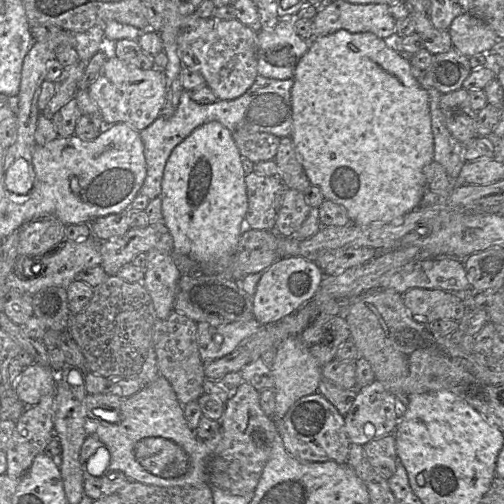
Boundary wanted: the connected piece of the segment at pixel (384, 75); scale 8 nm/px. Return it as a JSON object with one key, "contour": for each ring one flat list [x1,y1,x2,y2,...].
{"contour":[[339,30,312,39,308,51,300,58,295,68,293,80,294,85,291,89,293,127,290,137,311,184,322,191,325,199,343,206,352,221,351,224,360,226,371,225,373,222,391,223,420,206,427,190,424,168,434,161,429,99,426,91,413,76,410,62,394,49,391,40,379,38,371,32,351,33,347,30]]}

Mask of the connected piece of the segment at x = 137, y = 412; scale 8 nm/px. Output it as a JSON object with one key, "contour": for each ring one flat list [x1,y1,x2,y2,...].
{"contour":[[160,374,160,376,152,383,145,385,140,391,134,395,125,399,121,406,121,412,118,413,118,421,116,423,108,423,100,418,100,424,91,426,89,429,89,434,94,434,102,441,105,447,110,453,110,461,106,472,110,471,120,471,123,472,129,480,140,482,147,485,155,485,161,487,174,487,174,486,196,486,205,483,209,483,208,475,208,461,213,452,205,445,204,441,198,438,195,430,192,430,185,418,184,407,179,402,177,395,172,388,170,382]]}

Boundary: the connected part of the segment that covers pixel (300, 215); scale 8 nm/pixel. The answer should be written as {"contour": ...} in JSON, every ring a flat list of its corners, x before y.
{"contour":[[287,188,276,218,276,228,285,237,294,236,312,211,303,192]]}

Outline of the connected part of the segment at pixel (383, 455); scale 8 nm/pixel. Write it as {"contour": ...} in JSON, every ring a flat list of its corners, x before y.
{"contour":[[394,435,373,439,363,447,368,461,381,476,388,480,395,474,398,456]]}

